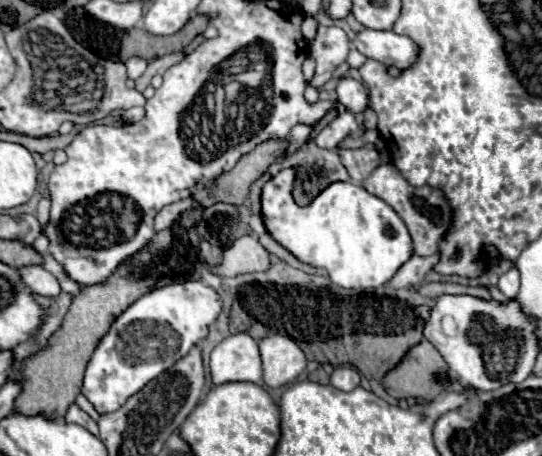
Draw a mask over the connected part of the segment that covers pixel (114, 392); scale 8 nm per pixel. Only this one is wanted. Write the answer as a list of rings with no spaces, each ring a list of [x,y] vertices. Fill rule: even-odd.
[[[188,280],[156,288],[130,304],[102,336],[86,364],[82,394],[98,414],[118,410],[132,394],[142,390],[150,380],[168,370],[178,358],[208,334],[208,326],[222,310],[222,300],[214,288]]]

